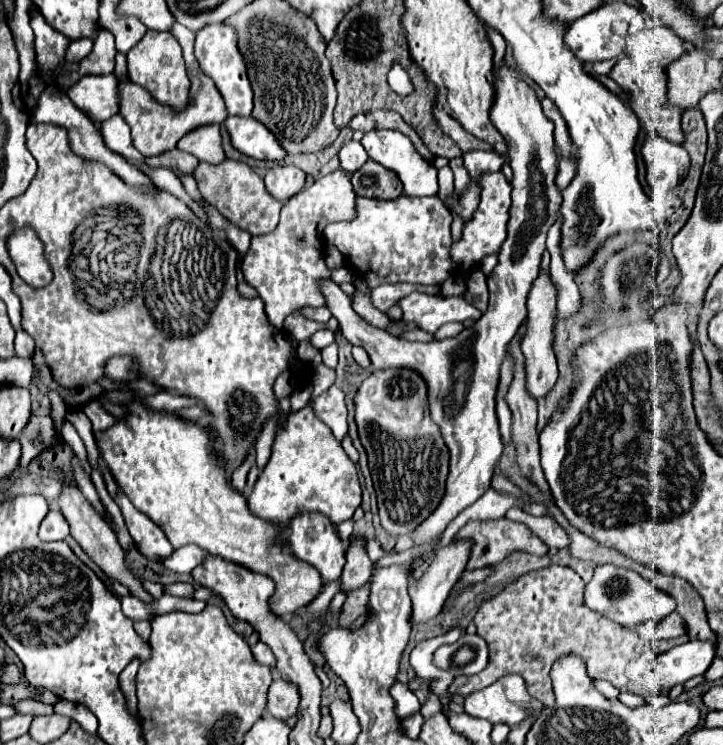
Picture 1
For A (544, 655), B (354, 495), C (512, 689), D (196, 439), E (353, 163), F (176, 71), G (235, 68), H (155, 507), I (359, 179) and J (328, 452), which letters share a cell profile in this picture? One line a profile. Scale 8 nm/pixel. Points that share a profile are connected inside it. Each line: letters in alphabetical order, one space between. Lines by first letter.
A
B J
C
D H
E
F
G
I

